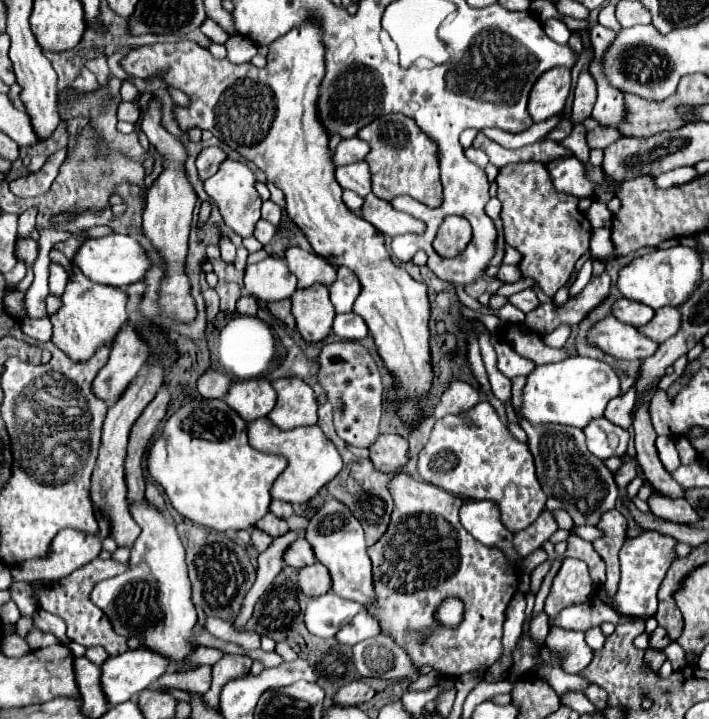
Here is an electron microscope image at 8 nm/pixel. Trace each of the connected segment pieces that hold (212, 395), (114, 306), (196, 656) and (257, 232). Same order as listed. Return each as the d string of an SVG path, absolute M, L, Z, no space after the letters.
M210 369L210 373L202 373L198 377L196 387L204 399L222 399L224 393L228 391L230 383L232 383L232 379L228 375Z
M74 267L74 279L66 285L66 291L62 295L62 307L56 315L50 315L54 327L50 341L58 349L66 351L66 355L70 355L70 359L74 359L76 363L90 359L98 347L110 347L120 327L124 327L126 299L128 297L124 295L124 291L110 285L94 283Z
M200 646L188 657L188 661L190 661L190 663L196 663L197 665L213 666L223 656L224 653L221 650Z
M260 219L258 223L256 223L256 229L254 229L254 237L262 243L262 245L268 245L270 241L272 241L272 237L276 235L276 231L278 231L278 227L274 227L272 223L268 223L268 221L264 221L264 219Z

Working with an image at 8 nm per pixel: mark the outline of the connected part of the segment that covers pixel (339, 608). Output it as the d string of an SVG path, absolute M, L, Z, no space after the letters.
M326 593L310 599L304 613L304 623L312 635L328 639L334 637L360 609L362 605L354 601Z

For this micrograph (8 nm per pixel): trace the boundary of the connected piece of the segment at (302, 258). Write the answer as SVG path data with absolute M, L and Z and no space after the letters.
M292 245L288 247L284 259L290 271L298 277L298 289L306 289L314 283L330 285L336 279L336 267L312 251L304 251Z

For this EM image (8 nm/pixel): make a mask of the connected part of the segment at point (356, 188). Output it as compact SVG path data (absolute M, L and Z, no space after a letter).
M364 161L336 169L336 181L346 181L346 189L352 189L360 197L366 197L372 191L370 171L368 171L368 165Z

